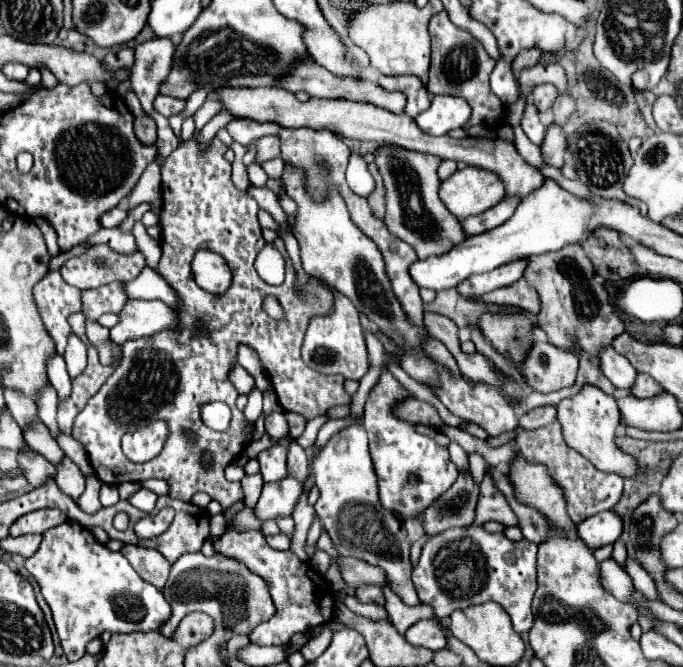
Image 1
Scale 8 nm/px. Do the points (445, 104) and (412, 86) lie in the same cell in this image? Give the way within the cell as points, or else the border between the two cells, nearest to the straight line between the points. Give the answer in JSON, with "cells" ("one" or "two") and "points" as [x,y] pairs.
{"cells":"two","points":[[414,120],[417,116],[419,116],[420,113],[423,113],[426,109],[428,109],[428,107],[431,105],[431,100],[433,99],[433,96]]}

